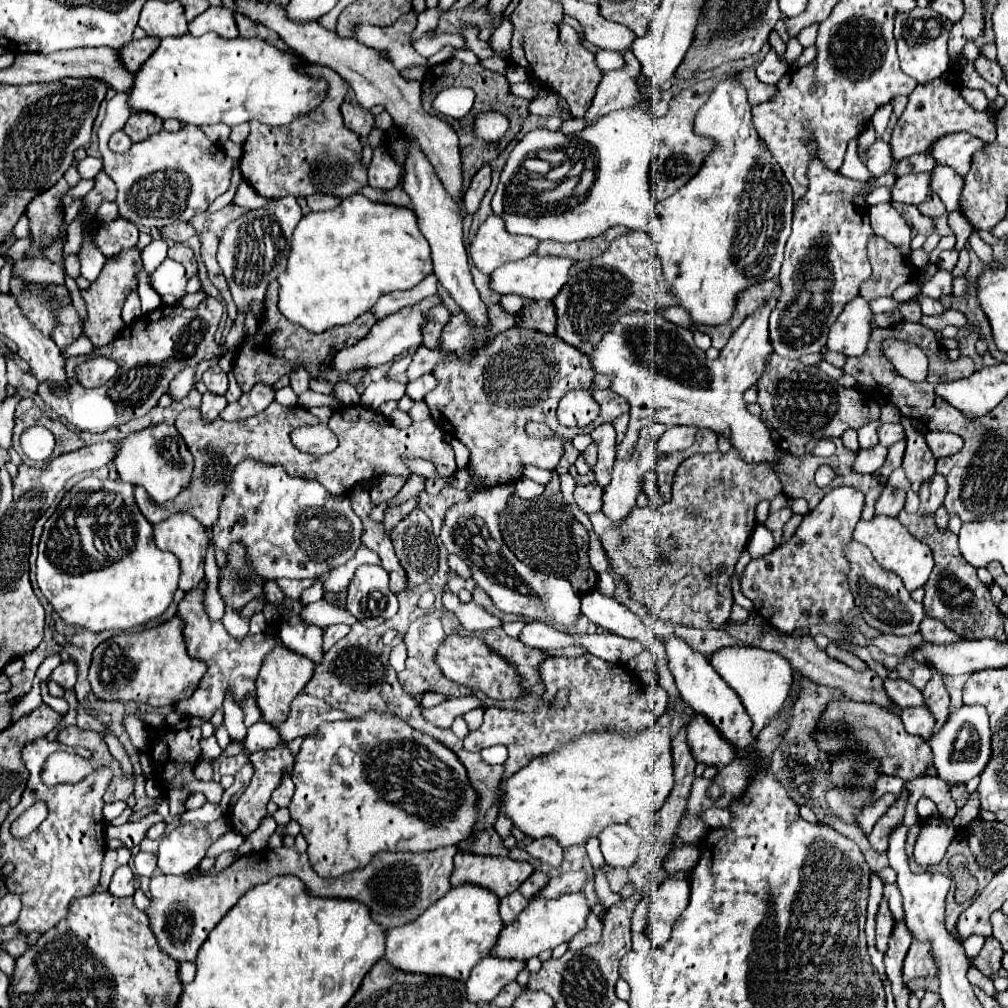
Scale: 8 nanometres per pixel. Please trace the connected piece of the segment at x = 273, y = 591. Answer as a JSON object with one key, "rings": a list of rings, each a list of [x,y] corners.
{"rings":[[[265,581],[265,587],[263,587],[263,591],[265,591],[265,599],[267,599],[267,603],[271,603],[271,605],[281,605],[283,603],[283,599],[285,599],[285,595],[283,595],[283,591],[277,587],[277,583],[275,581]]]}

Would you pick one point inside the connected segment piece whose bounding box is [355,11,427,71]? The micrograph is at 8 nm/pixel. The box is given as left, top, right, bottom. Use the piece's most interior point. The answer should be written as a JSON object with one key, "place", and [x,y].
{"place":[395,40]}

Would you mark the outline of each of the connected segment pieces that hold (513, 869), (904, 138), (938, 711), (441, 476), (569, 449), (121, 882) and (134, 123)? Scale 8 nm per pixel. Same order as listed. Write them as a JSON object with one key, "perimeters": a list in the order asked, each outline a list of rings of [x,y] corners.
{"perimeters":[[[[457,853],[451,873],[451,887],[473,883],[489,889],[499,899],[519,889],[519,885],[533,873],[533,867],[509,857],[489,857],[473,853]]],[[[935,79],[931,83],[917,85],[915,91],[909,95],[909,103],[903,115],[897,119],[893,127],[889,141],[891,155],[895,161],[901,161],[905,157],[911,157],[913,153],[925,153],[927,143],[931,143],[931,139],[939,139],[939,135],[957,131],[967,131],[985,143],[991,143],[995,141],[995,121],[989,117],[989,113],[989,109],[985,109],[982,113],[975,111],[971,105],[963,101],[959,89],[945,79]]],[[[933,673],[931,683],[927,683],[927,687],[923,689],[923,699],[927,709],[935,717],[935,727],[933,727],[933,733],[935,733],[939,731],[939,727],[943,727],[949,715],[949,693],[941,681],[941,675]]],[[[271,403],[263,413],[253,415],[245,421],[227,423],[223,419],[215,419],[213,423],[205,423],[199,415],[199,409],[185,409],[177,421],[175,427],[181,433],[183,441],[187,443],[189,451],[195,457],[195,471],[191,485],[179,495],[175,501],[157,505],[151,501],[147,491],[141,487],[135,487],[135,501],[145,515],[145,519],[151,525],[157,525],[165,521],[173,513],[189,513],[193,515],[205,529],[215,525],[215,519],[219,517],[219,495],[223,495],[223,483],[227,483],[227,475],[231,473],[231,467],[239,463],[239,459],[245,459],[245,455],[251,455],[253,459],[265,459],[267,463],[279,463],[285,467],[289,475],[301,477],[301,479],[315,479],[319,481],[331,495],[347,495],[357,483],[369,481],[373,477],[381,475],[395,475],[401,479],[411,477],[411,469],[405,463],[405,459],[425,459],[435,465],[437,477],[425,481],[425,491],[429,495],[437,495],[445,485],[447,477],[451,477],[457,471],[453,449],[443,443],[443,431],[435,421],[419,421],[411,423],[405,431],[389,425],[389,421],[367,407],[345,407],[333,413],[329,419],[329,429],[337,435],[339,445],[329,455],[307,455],[301,453],[291,443],[291,431],[301,425],[317,425],[317,417],[313,417],[305,407],[283,407],[279,403]]],[[[565,439],[565,441],[563,441],[563,449],[565,449],[565,453],[563,453],[563,457],[561,457],[561,461],[559,461],[557,469],[555,469],[559,475],[561,475],[561,473],[567,473],[569,465],[573,465],[573,463],[575,463],[575,459],[579,457],[579,451],[573,447],[573,443],[571,443],[569,439]]],[[[129,865],[119,867],[115,871],[115,875],[111,879],[111,885],[109,885],[109,891],[115,897],[133,897],[135,887],[133,887],[133,871],[131,871]]],[[[131,115],[129,121],[125,123],[123,131],[131,137],[133,143],[145,141],[147,137],[161,131],[161,119],[155,115]]]]}

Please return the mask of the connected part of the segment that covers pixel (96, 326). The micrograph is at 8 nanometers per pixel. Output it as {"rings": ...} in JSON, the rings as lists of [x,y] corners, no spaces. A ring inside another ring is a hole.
{"rings":[[[135,247],[125,249],[115,259],[107,259],[99,279],[95,283],[91,283],[89,291],[81,293],[83,301],[85,301],[85,307],[87,307],[87,315],[81,321],[83,323],[83,335],[89,337],[89,341],[95,347],[109,345],[119,335],[119,331],[125,327],[125,323],[121,319],[121,307],[123,307],[125,297],[129,295],[129,291],[137,287],[139,269],[141,269],[141,257],[139,257],[137,249]]]}

